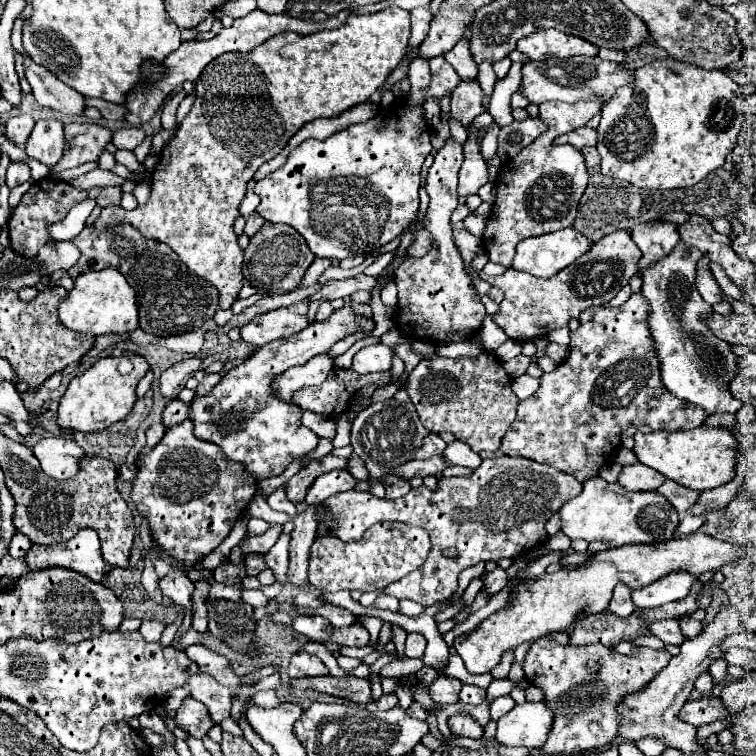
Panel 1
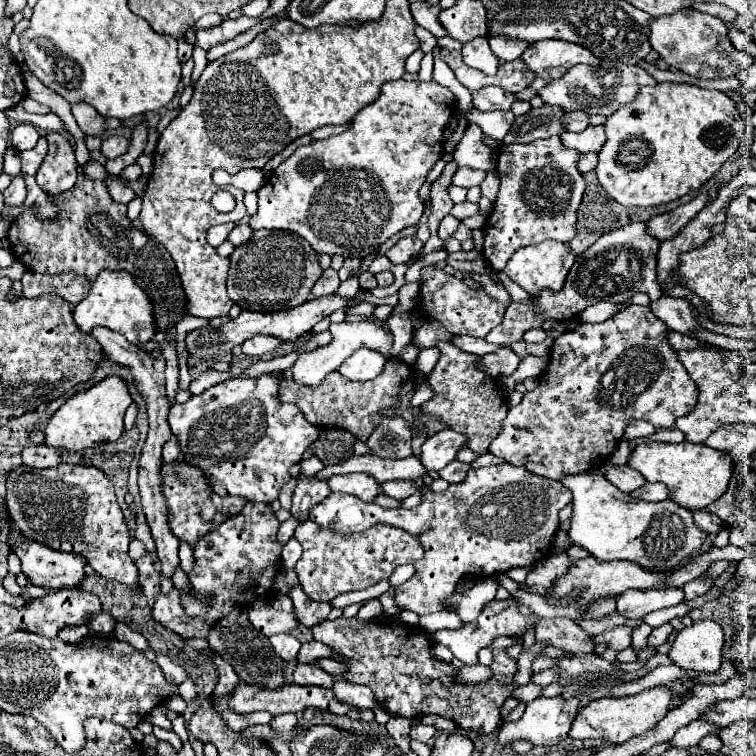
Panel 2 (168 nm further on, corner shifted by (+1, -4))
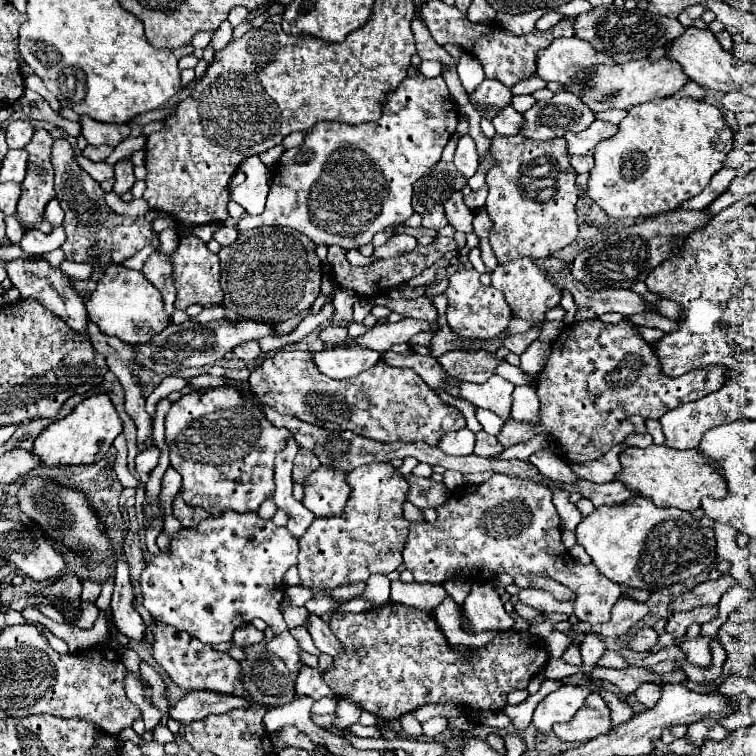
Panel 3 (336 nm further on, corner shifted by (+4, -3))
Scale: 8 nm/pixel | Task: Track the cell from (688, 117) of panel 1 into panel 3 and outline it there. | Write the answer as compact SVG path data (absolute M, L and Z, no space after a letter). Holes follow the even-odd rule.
M662 97L650 103L636 105L618 123L618 133L596 145L596 165L590 171L588 195L610 217L654 217L664 211L674 211L684 199L698 195L710 177L722 169L726 153L734 147L734 129L726 121L720 107L692 97Z

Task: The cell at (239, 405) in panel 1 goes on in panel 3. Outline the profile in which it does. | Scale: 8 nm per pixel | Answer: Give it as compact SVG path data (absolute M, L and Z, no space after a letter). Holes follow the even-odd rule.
M210 387L210 389L204 389L204 391L192 391L188 395L182 395L176 403L172 403L170 411L166 413L166 443L170 447L170 465L182 475L182 495L184 495L184 501L188 501L188 505L198 505L198 507L208 509L214 517L224 513L224 509L232 509L232 511L238 511L238 513L258 511L258 507L268 497L272 497L272 493L274 493L274 459L286 447L288 439L292 439L292 431L290 429L274 427L264 417L264 409L260 405L256 405L254 401L250 401L248 397L244 397L244 393L234 389L234 387Z

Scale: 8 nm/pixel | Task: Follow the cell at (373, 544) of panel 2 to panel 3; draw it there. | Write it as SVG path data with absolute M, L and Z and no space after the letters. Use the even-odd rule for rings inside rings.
M368 463L360 469L348 473L350 499L346 503L342 517L315 518L306 533L300 537L300 553L298 553L298 575L304 587L308 587L314 597L328 595L332 589L340 585L364 583L370 575L380 573L388 575L402 565L402 551L408 537L408 521L402 515L402 505L408 493L408 481L388 463Z

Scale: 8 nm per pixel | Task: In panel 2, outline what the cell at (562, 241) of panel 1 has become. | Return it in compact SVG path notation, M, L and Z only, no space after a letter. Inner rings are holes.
M545 240L545 242L539 242L539 244L533 244L533 246L525 246L525 248L519 248L511 260L507 262L505 266L505 274L515 282L519 284L531 298L539 296L541 290L551 290L551 292L559 292L563 288L563 282L571 270L575 262L575 256L573 252L569 250L567 244L561 244L561 242L555 242L555 240Z

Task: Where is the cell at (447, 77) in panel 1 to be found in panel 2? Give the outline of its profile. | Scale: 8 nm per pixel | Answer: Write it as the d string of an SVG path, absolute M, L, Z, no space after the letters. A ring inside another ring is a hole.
M401 78L383 84L381 96L365 106L343 134L297 148L291 158L267 176L265 186L257 192L259 210L249 218L249 226L253 230L277 228L295 232L303 236L317 254L341 254L343 258L365 258L373 254L399 230L419 224L423 202L417 192L435 162L443 156L443 130L455 107L453 94L435 80L407 82Z

